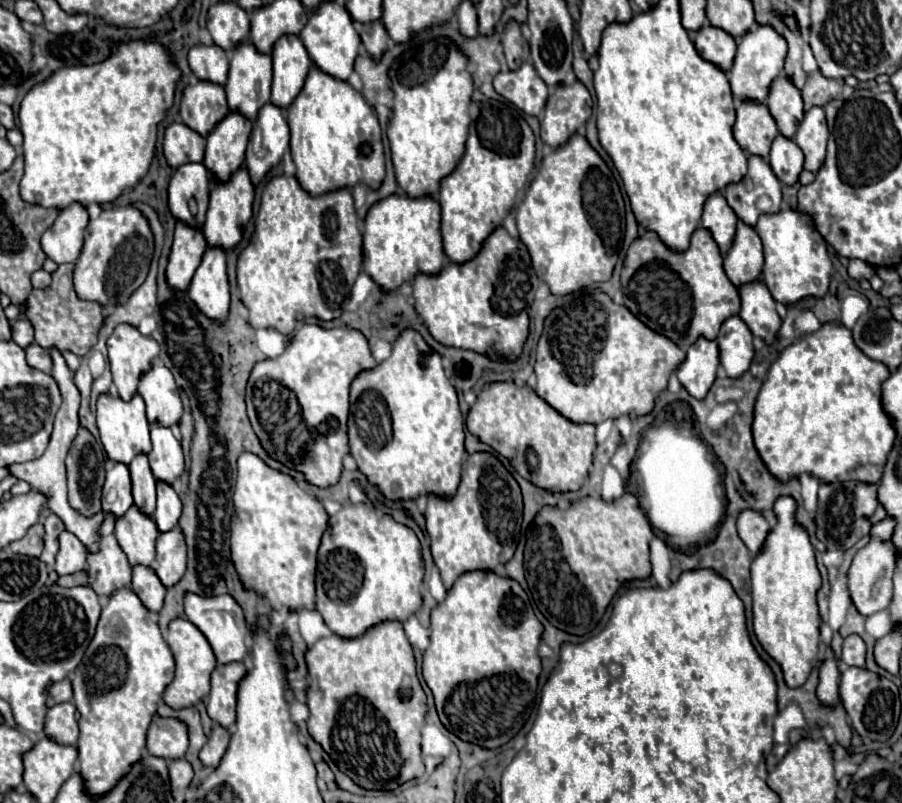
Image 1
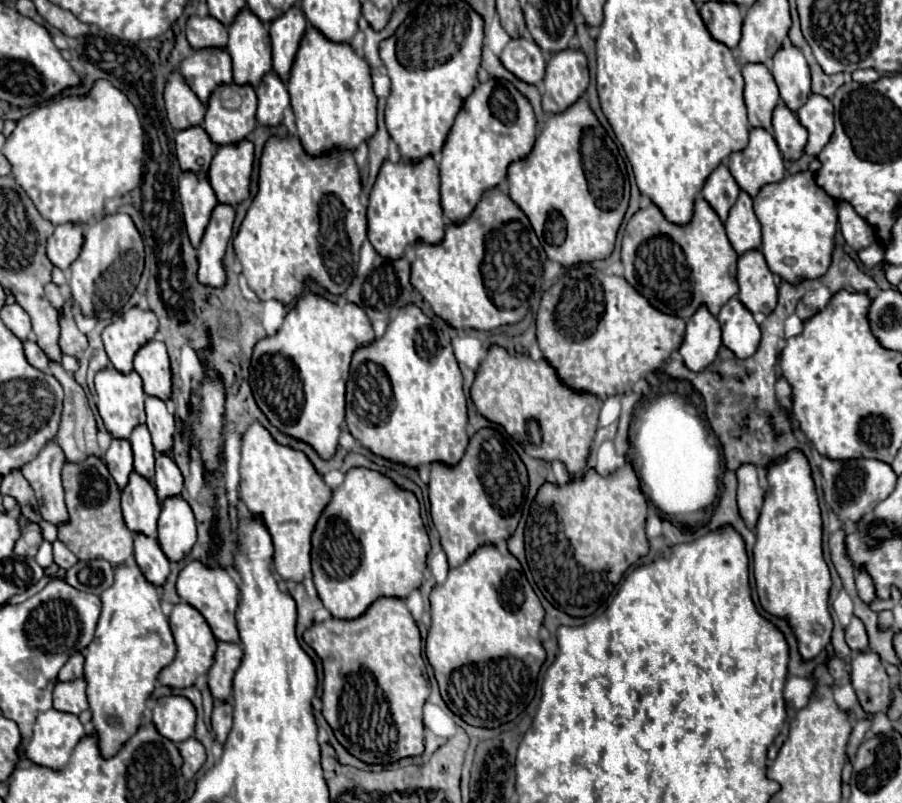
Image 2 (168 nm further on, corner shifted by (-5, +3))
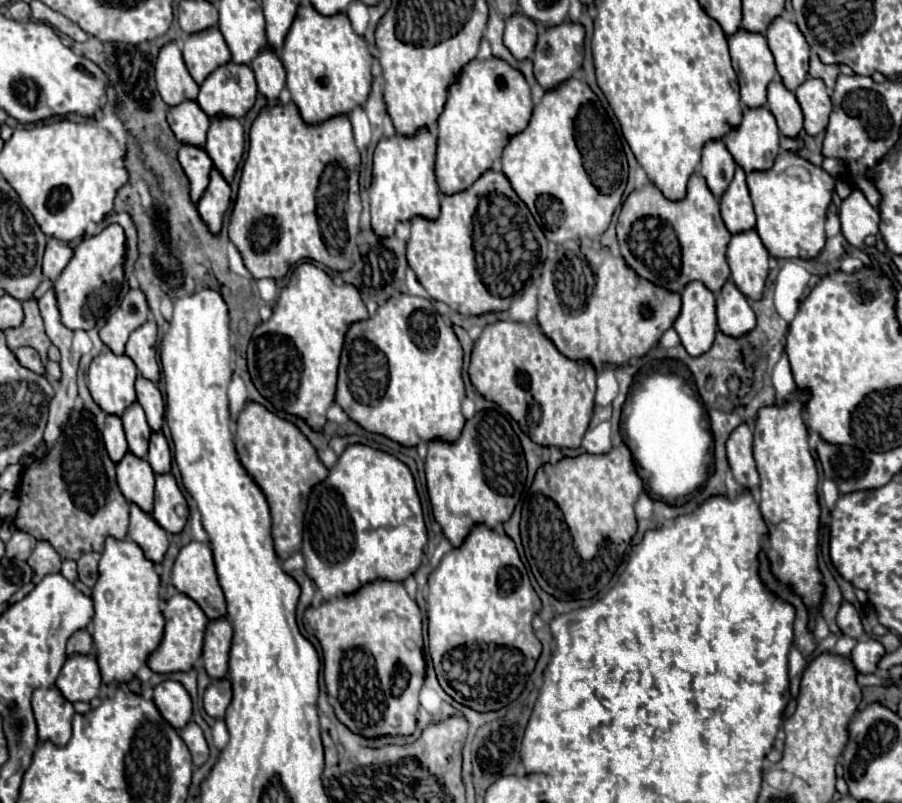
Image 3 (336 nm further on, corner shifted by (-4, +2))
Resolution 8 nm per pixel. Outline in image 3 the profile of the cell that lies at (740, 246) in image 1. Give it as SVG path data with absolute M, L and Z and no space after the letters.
M736 166L736 174L728 184L726 192L720 196L720 212L726 228L736 234L756 226L750 192L746 186L746 172Z

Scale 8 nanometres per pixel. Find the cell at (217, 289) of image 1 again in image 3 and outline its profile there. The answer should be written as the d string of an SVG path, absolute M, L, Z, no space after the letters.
M212 168L210 170L210 184L198 200L198 212L214 234L220 232L222 212L226 212L228 204L230 204L230 186L224 180L224 176L216 168Z

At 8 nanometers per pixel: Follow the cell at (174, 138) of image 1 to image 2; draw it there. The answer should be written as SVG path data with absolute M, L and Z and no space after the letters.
M177 71L171 73L165 85L165 107L167 119L175 131L189 129L189 125L201 125L205 117L205 107Z

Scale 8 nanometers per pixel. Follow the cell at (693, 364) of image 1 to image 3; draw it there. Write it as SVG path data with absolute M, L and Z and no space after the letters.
M690 282L682 290L682 310L674 328L690 356L704 354L714 342L718 328L714 300L714 292L710 292L702 282Z

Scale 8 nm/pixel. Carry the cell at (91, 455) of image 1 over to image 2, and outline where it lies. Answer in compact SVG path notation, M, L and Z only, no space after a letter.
M49 363L51 365L51 373L57 377L57 381L61 383L63 391L65 391L65 403L63 403L63 419L61 419L61 427L57 433L57 443L61 445L63 453L65 453L65 461L73 461L73 463L81 463L85 461L85 457L103 457L103 451L97 443L97 425L95 425L95 417L93 411L87 403L85 391L81 389L81 385L73 379L71 373L67 373L61 365L57 363Z

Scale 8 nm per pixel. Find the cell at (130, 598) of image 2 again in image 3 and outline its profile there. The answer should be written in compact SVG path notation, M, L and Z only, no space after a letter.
M106 538L98 562L98 580L92 588L92 636L104 684L132 680L138 668L158 648L164 632L158 590L160 578L154 570L154 562L144 556L142 548L128 538Z

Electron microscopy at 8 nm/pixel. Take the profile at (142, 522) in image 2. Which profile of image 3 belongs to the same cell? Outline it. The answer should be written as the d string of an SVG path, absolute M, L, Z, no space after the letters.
M130 450L116 464L118 486L122 494L138 504L144 512L152 512L154 502L154 472L146 458L136 458Z

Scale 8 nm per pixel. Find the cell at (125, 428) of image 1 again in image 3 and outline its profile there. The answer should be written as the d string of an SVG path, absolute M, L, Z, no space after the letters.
M112 350L100 352L88 368L88 388L96 404L108 412L122 416L122 412L136 400L134 362L122 354L112 354Z

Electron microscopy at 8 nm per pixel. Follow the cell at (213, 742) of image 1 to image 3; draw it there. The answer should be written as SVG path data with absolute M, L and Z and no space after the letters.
M218 678L208 684L204 690L204 710L212 718L222 718L232 700L232 688L228 678Z

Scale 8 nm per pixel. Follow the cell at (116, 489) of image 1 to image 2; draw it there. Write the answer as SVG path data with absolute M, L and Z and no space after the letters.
M113 439L109 451L105 453L105 463L107 469L111 473L111 477L115 479L119 489L125 489L127 481L129 481L129 473L133 471L133 453L131 453L131 445L125 439Z

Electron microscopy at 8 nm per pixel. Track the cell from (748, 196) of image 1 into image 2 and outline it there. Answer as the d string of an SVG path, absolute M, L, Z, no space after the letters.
M751 129L749 145L739 153L731 153L725 165L729 167L741 191L749 193L751 199L757 197L763 185L779 183L785 177L781 151L773 135L765 129Z

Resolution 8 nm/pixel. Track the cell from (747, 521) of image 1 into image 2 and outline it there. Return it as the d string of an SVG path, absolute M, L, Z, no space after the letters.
M743 465L737 469L737 505L739 513L747 525L747 529L755 529L757 517L761 515L761 507L765 501L765 493L759 487L757 481L757 467L753 465Z

